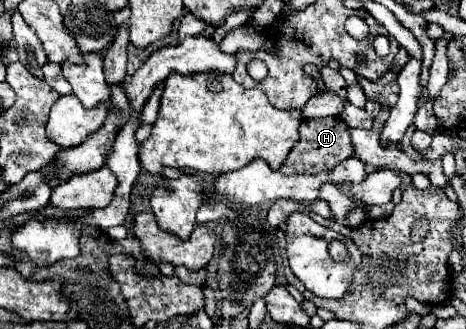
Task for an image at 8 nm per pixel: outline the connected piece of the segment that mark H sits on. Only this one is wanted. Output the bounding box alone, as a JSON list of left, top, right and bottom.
[280,118,354,174]

